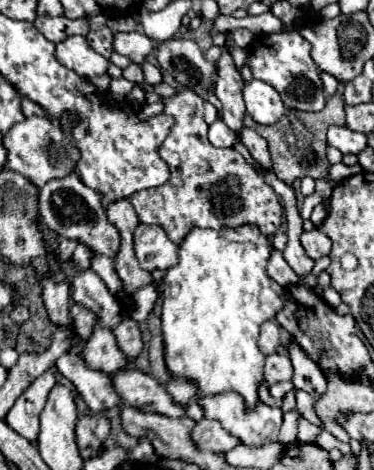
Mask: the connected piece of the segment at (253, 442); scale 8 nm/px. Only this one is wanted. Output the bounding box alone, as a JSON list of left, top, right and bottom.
[199,392,284,448]

